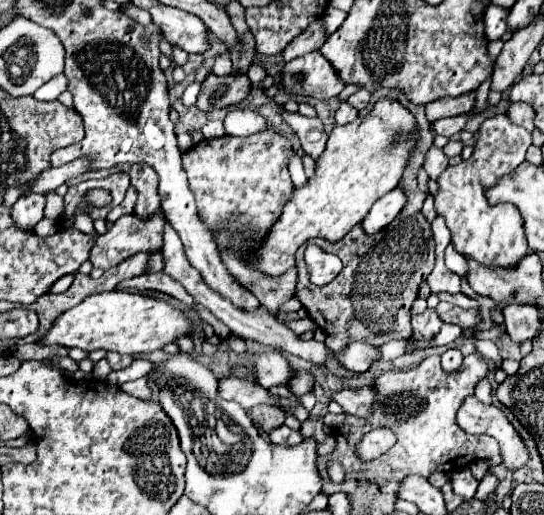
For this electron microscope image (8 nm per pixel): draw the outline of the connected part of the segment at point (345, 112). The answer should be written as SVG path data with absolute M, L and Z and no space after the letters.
M342 103L342 105L340 105L340 109L336 111L336 123L338 123L338 125L352 123L356 117L358 117L358 111L356 111L354 107L350 107L348 103Z

